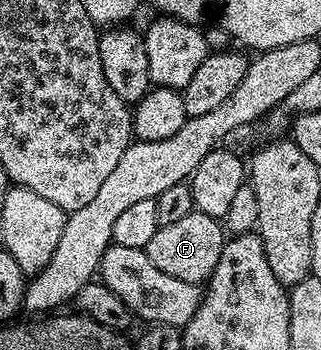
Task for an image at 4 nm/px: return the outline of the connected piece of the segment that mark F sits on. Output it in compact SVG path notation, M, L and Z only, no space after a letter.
M193 210L176 222L161 224L154 238L150 238L146 251L150 260L166 274L200 286L211 276L214 266L218 266L225 243L225 225L215 216Z

